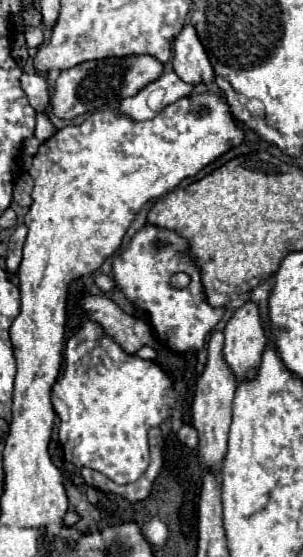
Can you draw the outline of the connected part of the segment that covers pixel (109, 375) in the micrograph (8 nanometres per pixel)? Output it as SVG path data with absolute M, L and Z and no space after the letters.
M87 321L67 343L65 349L67 371L59 375L59 381L53 387L53 407L59 415L59 441L65 447L65 461L79 467L95 469L107 475L111 481L125 485L137 481L149 465L149 427L161 425L175 407L173 383L167 373L153 361L139 359L137 355L125 353L113 339L105 337L101 327L93 321Z

